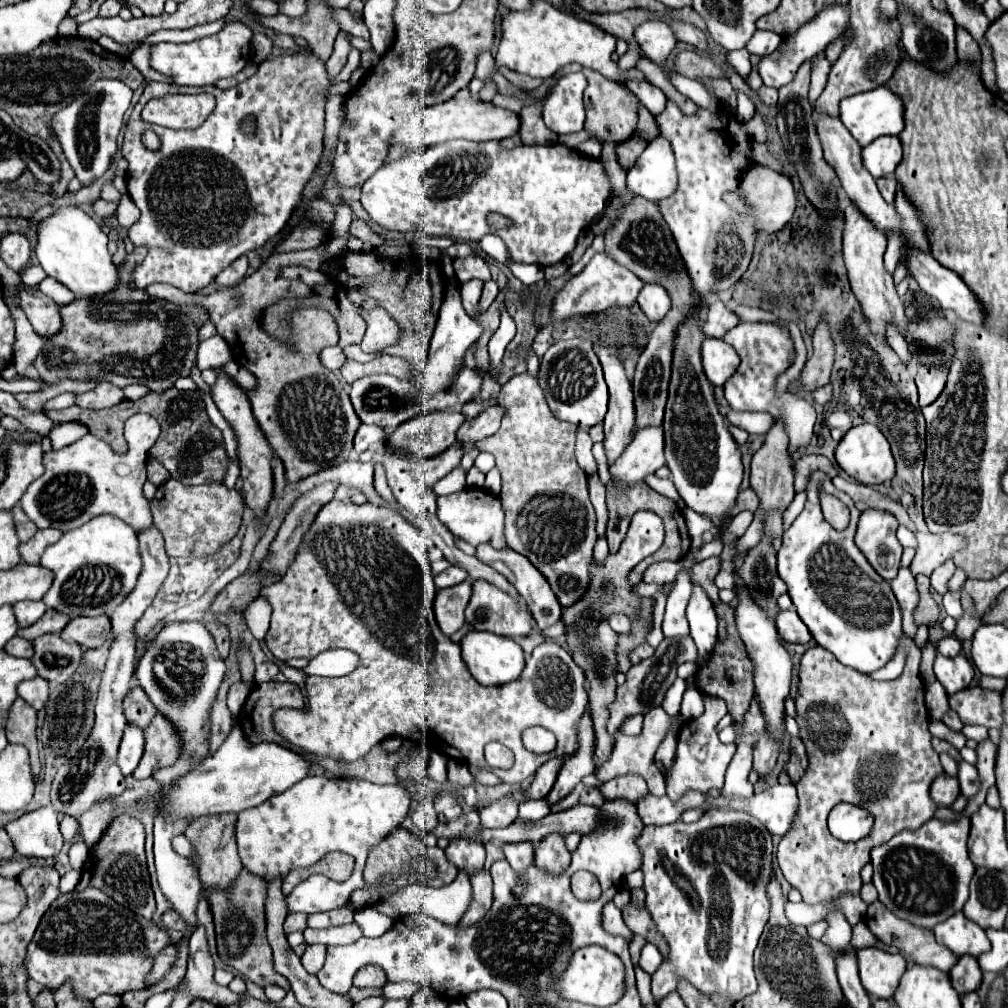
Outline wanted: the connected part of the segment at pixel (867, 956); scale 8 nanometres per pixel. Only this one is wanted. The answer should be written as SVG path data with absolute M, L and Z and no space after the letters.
M878 947L860 949L858 965L862 985L874 999L890 999L898 987L902 973L906 971L906 961L900 953L894 955Z

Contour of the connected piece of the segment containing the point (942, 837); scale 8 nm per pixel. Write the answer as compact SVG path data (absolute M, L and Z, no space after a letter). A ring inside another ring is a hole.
M930 819L916 831L902 831L888 843L872 849L872 883L878 899L900 919L916 927L932 929L940 921L962 911L968 899L968 885L974 875L974 863L968 857L970 819L944 823Z

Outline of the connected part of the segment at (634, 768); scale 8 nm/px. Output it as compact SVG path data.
M662 707L650 709L650 713L644 715L644 729L642 729L640 735L636 735L636 737L626 737L626 735L616 737L616 747L614 747L614 751L612 751L610 761L604 763L604 765L598 769L598 773L596 773L598 781L610 781L610 779L614 779L616 775L626 775L626 773L638 773L638 775L642 775L642 777L646 779L650 793L654 793L654 795L664 795L664 793L666 793L664 775L660 773L660 769L658 769L656 763L654 763L654 753L656 753L658 745L662 743L662 739L666 737L666 733L668 733L668 729L670 729L672 725L674 725L674 719L672 719L668 713L664 713Z

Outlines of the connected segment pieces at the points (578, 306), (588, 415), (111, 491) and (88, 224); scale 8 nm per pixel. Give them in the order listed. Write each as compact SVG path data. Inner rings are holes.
M596 253L590 259L590 263L578 275L574 275L566 283L566 287L556 295L554 311L552 311L554 321L568 319L570 315L586 315L586 313L594 313L594 311L606 311L612 307L628 307L628 305L636 303L636 297L642 287L644 287L644 283L632 271L628 271L622 265L618 265L616 261L612 261L606 253Z
M576 337L576 339L554 343L540 359L538 383L546 395L552 413L560 421L574 423L578 425L578 429L584 431L588 431L596 423L602 423L608 409L608 387L604 383L600 361L588 341ZM572 397L580 397L580 399L572 401Z
M88 433L60 451L44 453L42 463L44 475L32 481L20 499L24 513L38 529L54 527L66 533L82 527L98 515L114 515L128 523L136 533L152 527L148 499L142 493L142 485L146 481L146 453L126 451L118 455L106 441Z
M58 207L50 215L42 217L36 225L36 247L40 267L60 283L64 283L76 297L100 295L112 291L118 285L116 265L108 253L108 237L102 233L100 225L82 207Z

